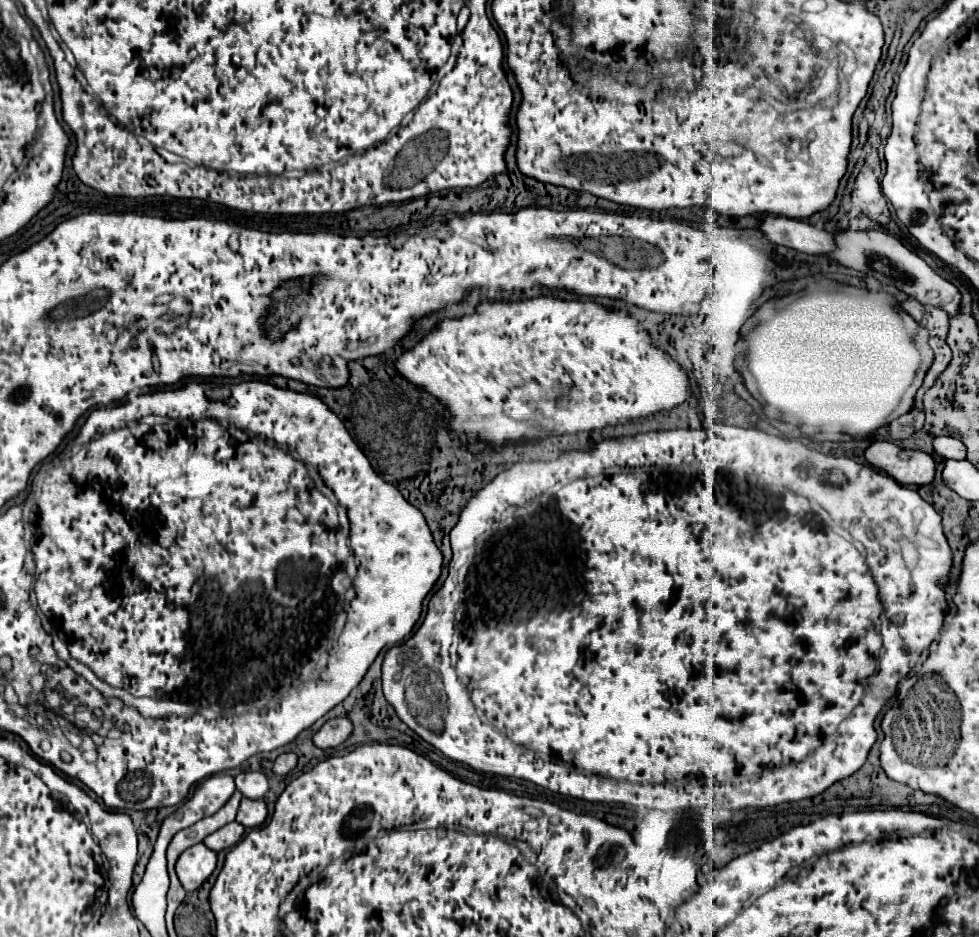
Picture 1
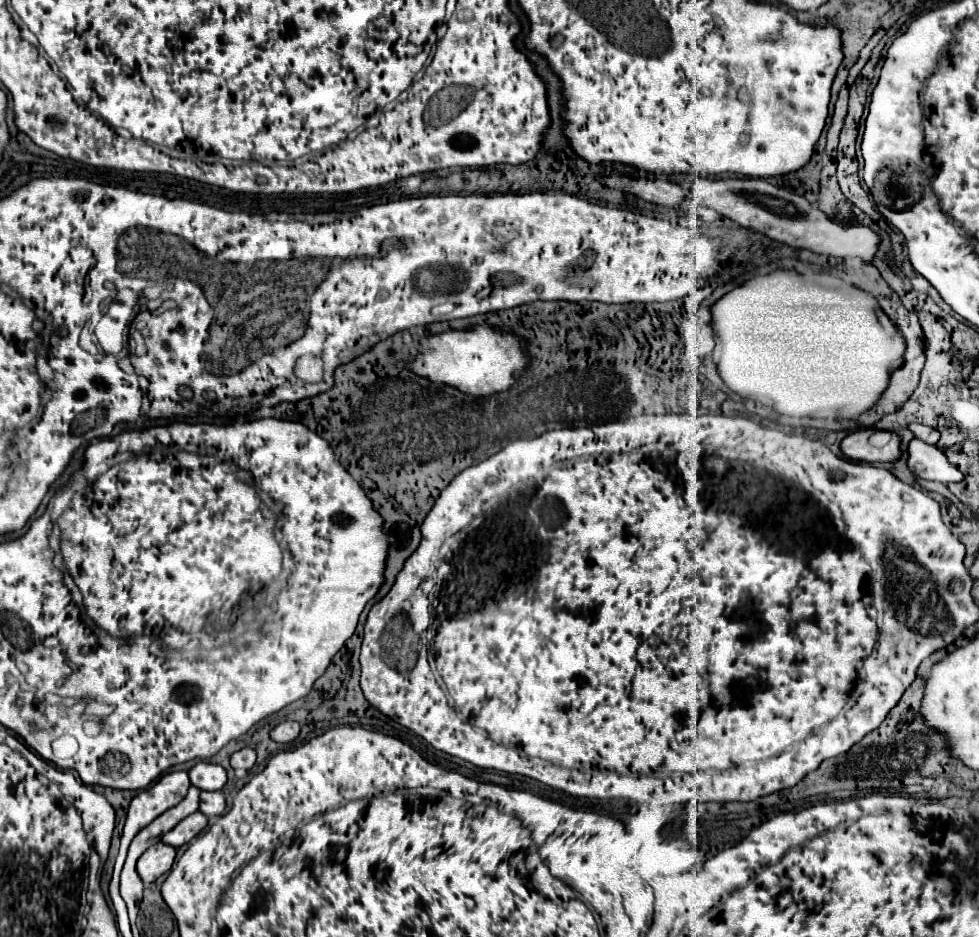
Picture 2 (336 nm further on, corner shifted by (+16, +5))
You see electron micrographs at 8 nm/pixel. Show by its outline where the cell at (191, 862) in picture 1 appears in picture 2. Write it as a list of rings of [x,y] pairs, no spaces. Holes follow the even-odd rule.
[[[158,841],[150,849],[146,849],[146,853],[136,863],[136,871],[138,871],[140,879],[144,881],[144,885],[150,885],[162,873],[170,871],[170,867],[174,863],[174,857],[176,857],[174,847],[162,843],[162,841]]]

